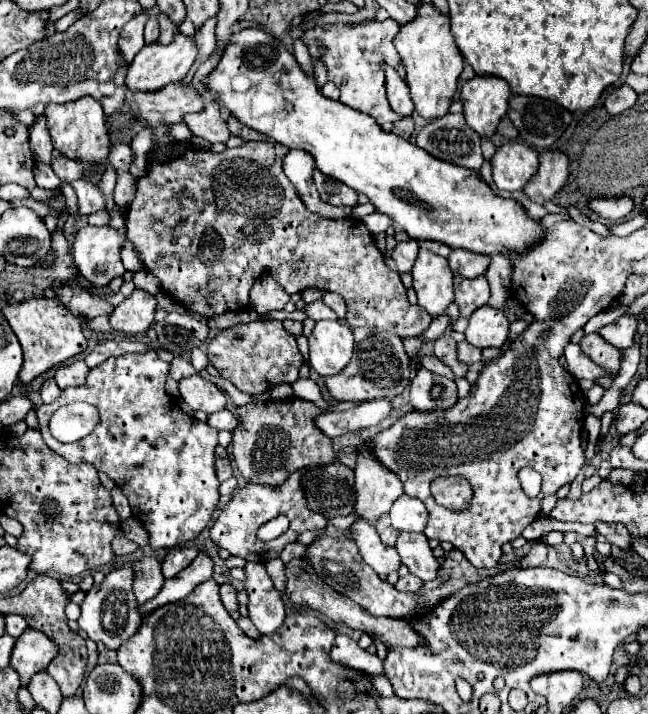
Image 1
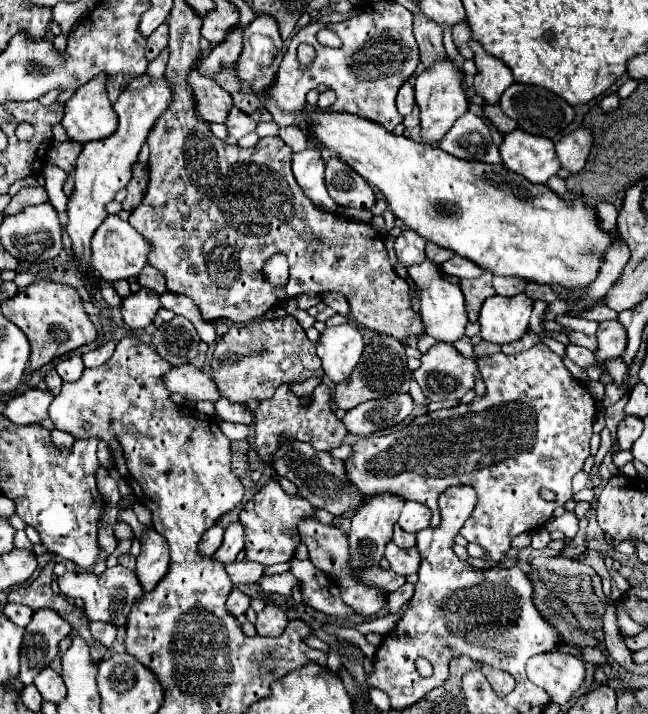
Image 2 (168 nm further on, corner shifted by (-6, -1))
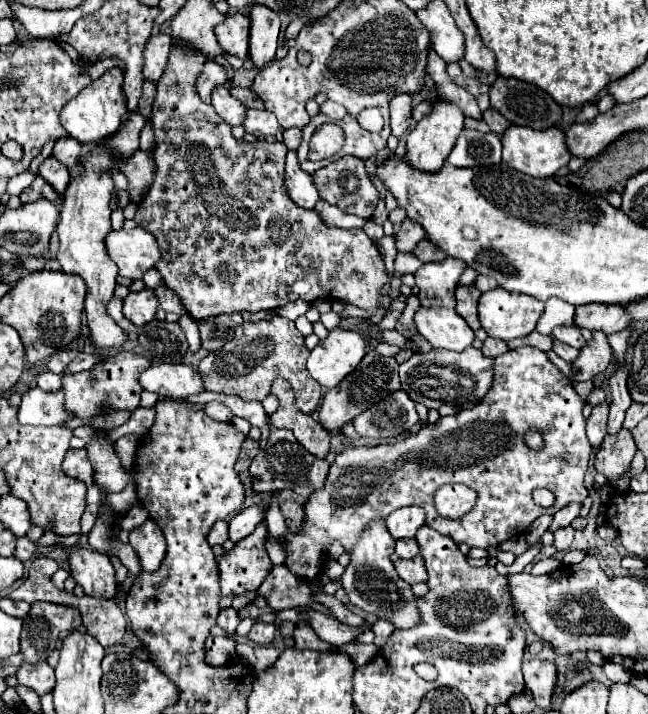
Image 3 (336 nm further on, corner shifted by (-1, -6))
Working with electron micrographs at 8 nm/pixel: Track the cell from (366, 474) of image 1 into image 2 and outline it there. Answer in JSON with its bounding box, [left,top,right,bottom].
[348,493,406,593]

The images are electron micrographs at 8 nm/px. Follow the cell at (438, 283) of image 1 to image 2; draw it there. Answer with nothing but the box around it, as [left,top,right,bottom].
[408,259,468,343]

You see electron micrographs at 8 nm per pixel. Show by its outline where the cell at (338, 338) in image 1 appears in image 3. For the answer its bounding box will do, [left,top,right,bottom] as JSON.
[307,330,367,388]

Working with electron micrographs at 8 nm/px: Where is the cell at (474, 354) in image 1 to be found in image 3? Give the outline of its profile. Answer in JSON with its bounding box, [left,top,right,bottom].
[483,338,509,358]

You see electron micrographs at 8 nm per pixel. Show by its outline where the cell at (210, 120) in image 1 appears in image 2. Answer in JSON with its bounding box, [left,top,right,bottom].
[224,107,256,139]

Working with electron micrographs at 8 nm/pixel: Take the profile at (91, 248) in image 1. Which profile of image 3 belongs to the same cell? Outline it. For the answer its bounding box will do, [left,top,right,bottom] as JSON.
[107,220,161,280]

